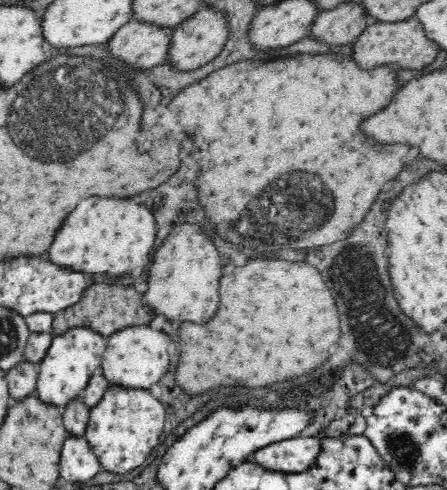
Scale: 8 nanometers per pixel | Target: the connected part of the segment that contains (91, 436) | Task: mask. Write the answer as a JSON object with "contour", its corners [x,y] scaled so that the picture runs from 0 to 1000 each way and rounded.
{"contour":[[[248,786],[217,829],[201,831],[188,892],[233,959],[280,967],[329,939],[338,914],[356,902],[365,865],[369,833],[333,800]]]}

